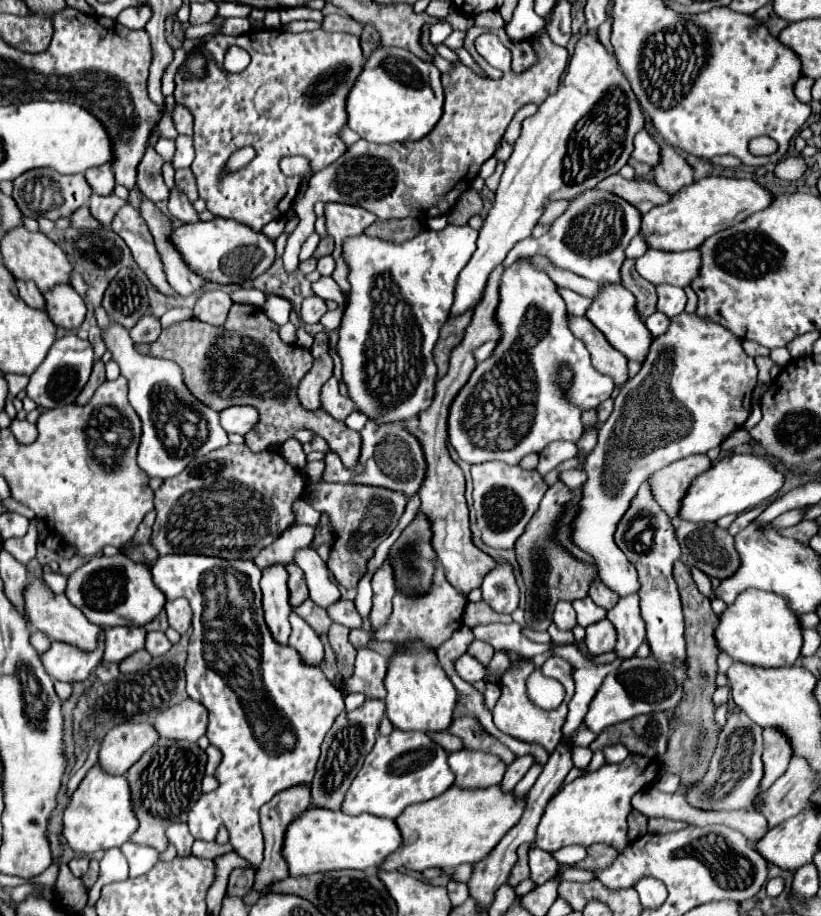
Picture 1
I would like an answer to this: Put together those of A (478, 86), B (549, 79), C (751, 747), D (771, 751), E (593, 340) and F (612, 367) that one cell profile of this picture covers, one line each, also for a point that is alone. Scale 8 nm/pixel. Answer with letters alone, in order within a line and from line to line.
A B
C
D
E F

